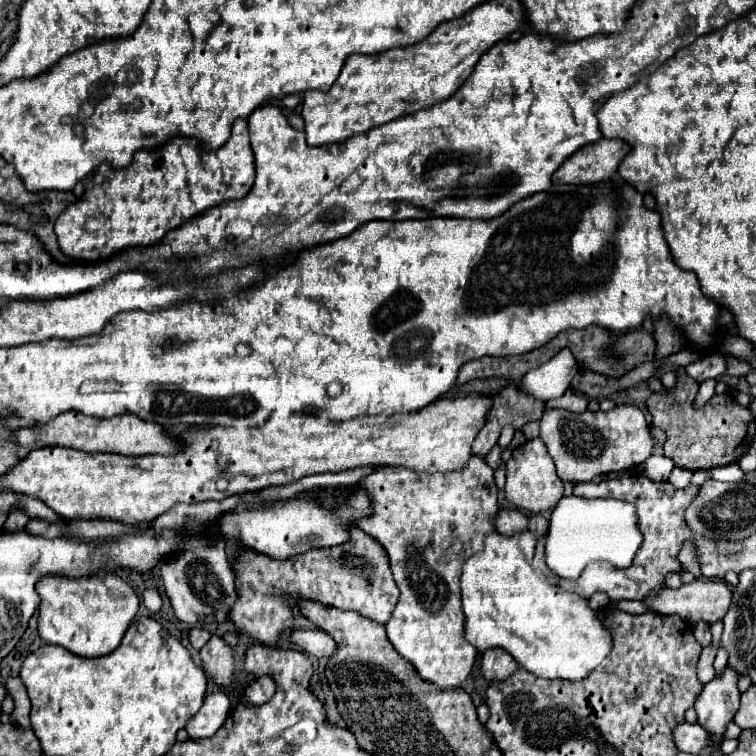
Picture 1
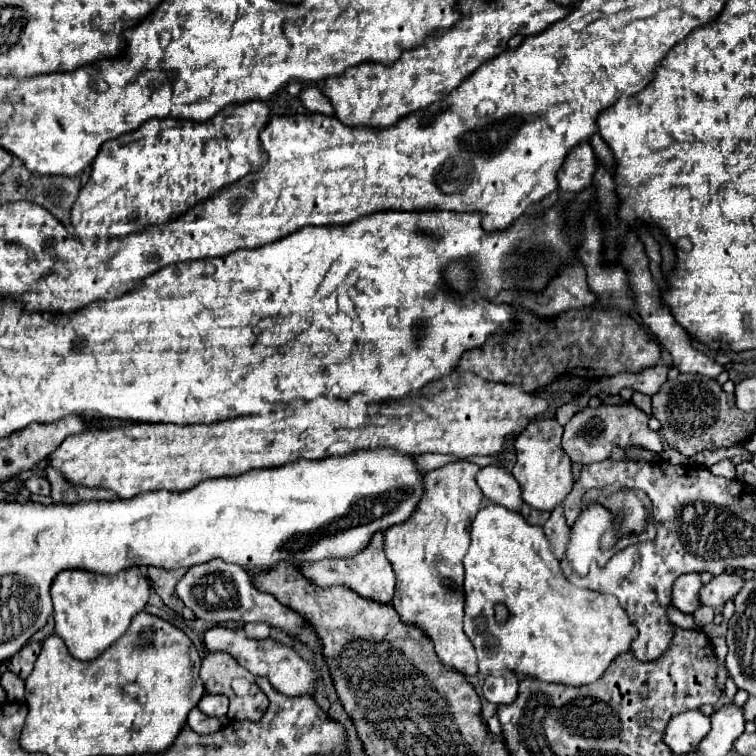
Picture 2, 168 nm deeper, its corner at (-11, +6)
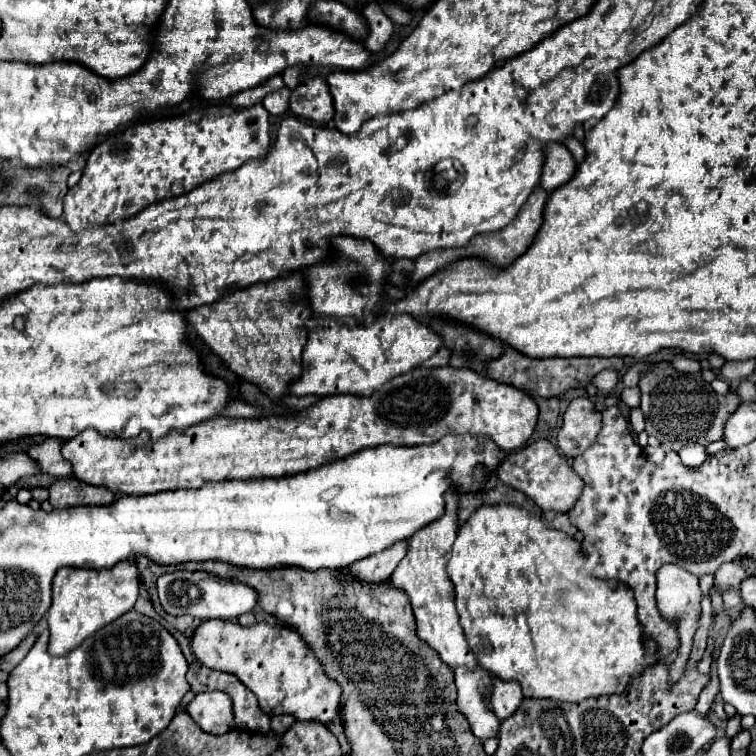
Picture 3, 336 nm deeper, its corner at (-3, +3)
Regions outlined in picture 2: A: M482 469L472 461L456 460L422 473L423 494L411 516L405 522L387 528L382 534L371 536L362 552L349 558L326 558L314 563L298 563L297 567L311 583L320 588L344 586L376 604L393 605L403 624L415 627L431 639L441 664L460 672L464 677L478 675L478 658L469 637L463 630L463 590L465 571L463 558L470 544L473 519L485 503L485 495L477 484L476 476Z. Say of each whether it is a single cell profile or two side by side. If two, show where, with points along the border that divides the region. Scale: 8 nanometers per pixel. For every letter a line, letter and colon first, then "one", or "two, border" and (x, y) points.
A: two, border (380, 534), (383, 536), (384, 554), (395, 574), (392, 604)

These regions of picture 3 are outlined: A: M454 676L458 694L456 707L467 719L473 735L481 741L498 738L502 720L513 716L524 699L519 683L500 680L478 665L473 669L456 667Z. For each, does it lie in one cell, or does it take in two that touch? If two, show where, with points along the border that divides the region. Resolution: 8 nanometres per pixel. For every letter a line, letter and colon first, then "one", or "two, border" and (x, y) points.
A: two, border (495, 677), (489, 702), (492, 710), (501, 720)

